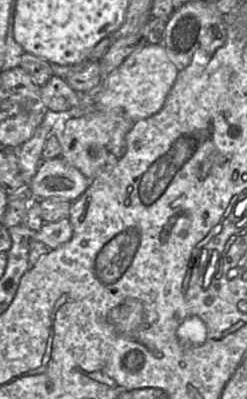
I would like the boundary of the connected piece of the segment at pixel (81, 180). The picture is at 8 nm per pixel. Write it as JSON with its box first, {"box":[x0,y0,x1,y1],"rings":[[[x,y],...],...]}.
{"box":[29,156,90,202],"rings":[[[60,156],[42,160],[29,187],[36,200],[59,198],[74,202],[89,183],[90,179]]]}

